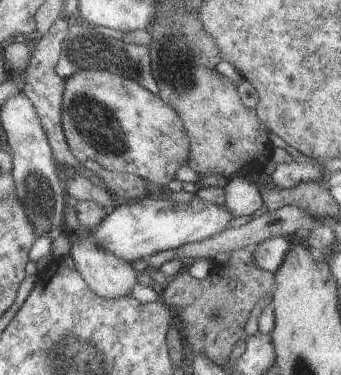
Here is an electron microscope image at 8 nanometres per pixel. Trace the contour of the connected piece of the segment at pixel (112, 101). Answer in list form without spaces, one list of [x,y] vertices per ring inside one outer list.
[[[111,71],[77,73],[67,81],[63,99],[63,121],[71,151],[81,163],[85,159],[91,159],[109,171],[121,171],[123,175],[133,173],[143,181],[153,181],[161,187],[167,187],[175,179],[175,171],[183,163],[189,163],[191,137],[189,133],[185,133],[181,117],[161,97],[147,91],[141,83],[135,83],[129,77]]]

